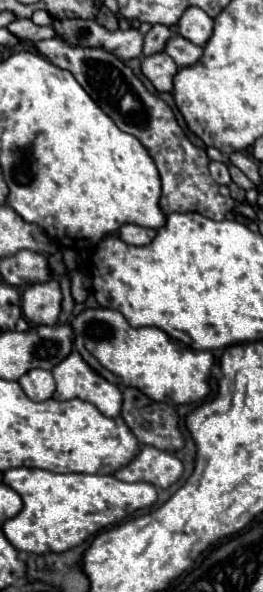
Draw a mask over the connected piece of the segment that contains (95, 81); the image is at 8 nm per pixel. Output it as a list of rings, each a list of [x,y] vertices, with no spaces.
[[[50,38],[36,42],[36,48],[58,68],[68,70],[74,74],[78,84],[90,94],[90,98],[114,120],[114,124],[122,130],[132,134],[142,142],[142,146],[152,156],[160,180],[162,180],[162,196],[160,196],[160,210],[168,216],[172,212],[198,212],[206,218],[224,220],[226,212],[234,210],[238,204],[232,198],[224,198],[218,192],[218,184],[210,176],[208,170],[208,156],[202,148],[196,148],[184,130],[178,126],[172,108],[162,100],[152,96],[146,86],[138,80],[138,76],[114,54],[106,50],[88,50],[64,46],[64,42]]]

